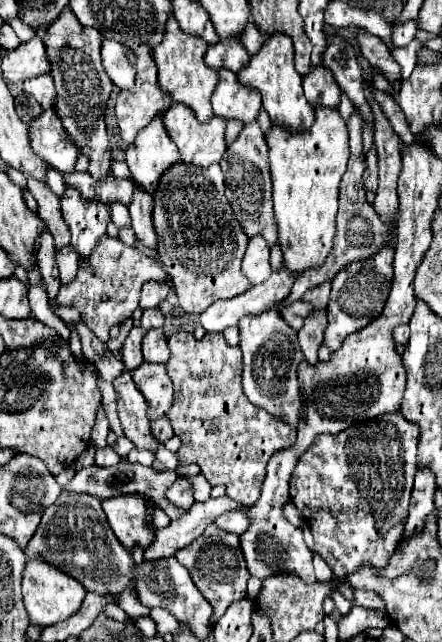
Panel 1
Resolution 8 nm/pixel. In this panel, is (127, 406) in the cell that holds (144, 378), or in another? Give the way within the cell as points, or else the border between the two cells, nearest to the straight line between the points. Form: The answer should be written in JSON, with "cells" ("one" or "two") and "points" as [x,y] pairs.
{"cells":"two","points":[[130,370],[134,383],[137,385],[137,388],[140,390],[140,393],[142,393],[144,399],[146,399],[147,401],[147,416],[151,422]]}

